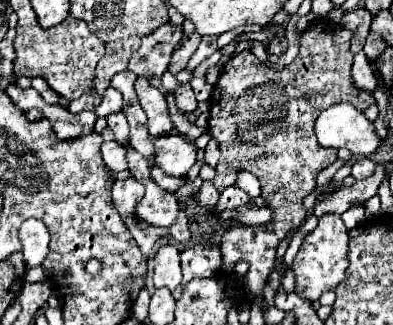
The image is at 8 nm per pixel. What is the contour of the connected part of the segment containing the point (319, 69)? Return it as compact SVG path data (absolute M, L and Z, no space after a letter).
M329 20L315 22L303 32L299 56L295 58L293 64L285 66L283 72L275 72L273 68L265 66L259 58L255 58L249 50L245 50L223 66L221 78L213 88L209 110L209 134L219 142L221 148L221 160L215 166L217 174L213 178L213 184L221 193L227 186L233 186L233 178L239 170L255 174L261 182L261 198L265 200L267 208L273 210L273 220L269 222L271 228L277 228L279 224L287 222L289 230L295 230L305 222L307 210L303 208L303 198L313 190L317 174L337 160L337 150L321 148L321 144L317 144L317 136L313 130L317 116L325 108L339 102L349 102L359 110L365 110L371 104L375 104L373 94L359 90L351 78L353 54L349 50L349 44L353 32L337 24L325 24L325 22Z

